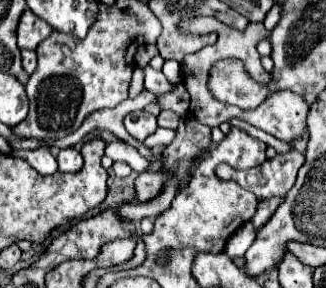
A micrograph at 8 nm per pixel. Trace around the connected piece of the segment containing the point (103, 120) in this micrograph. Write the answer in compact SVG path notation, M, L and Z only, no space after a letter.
M143 89L137 97L125 99L123 103L119 103L119 105L113 107L113 109L102 109L91 113L85 118L81 126L75 132L66 137L58 140L42 140L42 143L46 146L51 146L52 149L57 151L76 145L94 131L107 130L111 131L117 139L127 141L127 143L131 143L133 147L137 147L137 151L148 161L155 161L156 157L153 151L145 147L143 143L139 143L137 139L131 139L131 135L123 129L123 119L125 119L127 113L131 113L131 111L135 111L135 109L145 109L145 105L153 103L155 99L157 99L157 97L153 97L149 91Z

